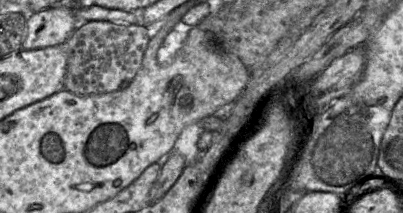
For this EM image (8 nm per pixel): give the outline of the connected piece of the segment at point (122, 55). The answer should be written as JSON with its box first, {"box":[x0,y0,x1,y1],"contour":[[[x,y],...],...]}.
{"box":[62,21,149,96],"contour":[[[91,21],[78,26],[62,46],[66,54],[64,89],[75,95],[88,96],[119,90],[119,85],[132,80],[141,67],[149,37],[145,26]]]}

